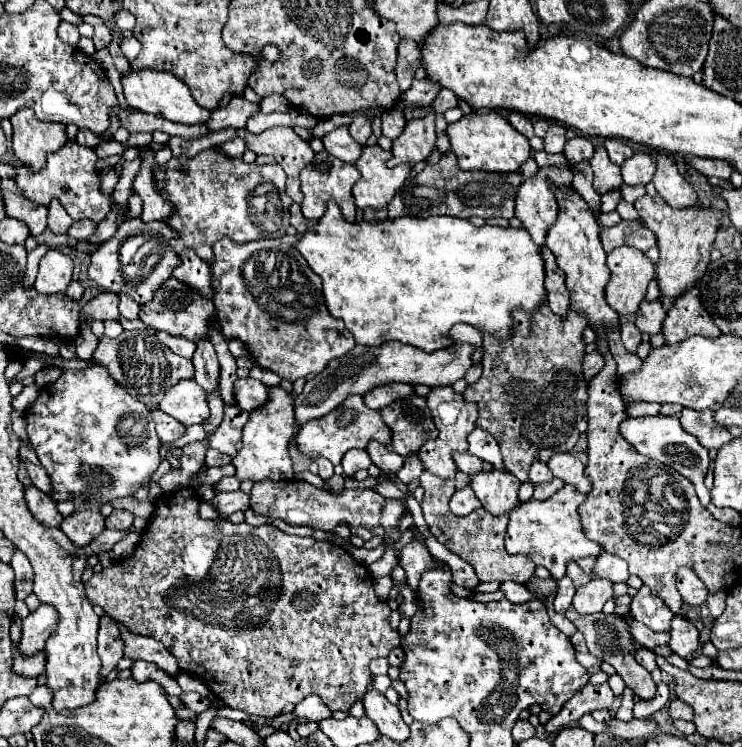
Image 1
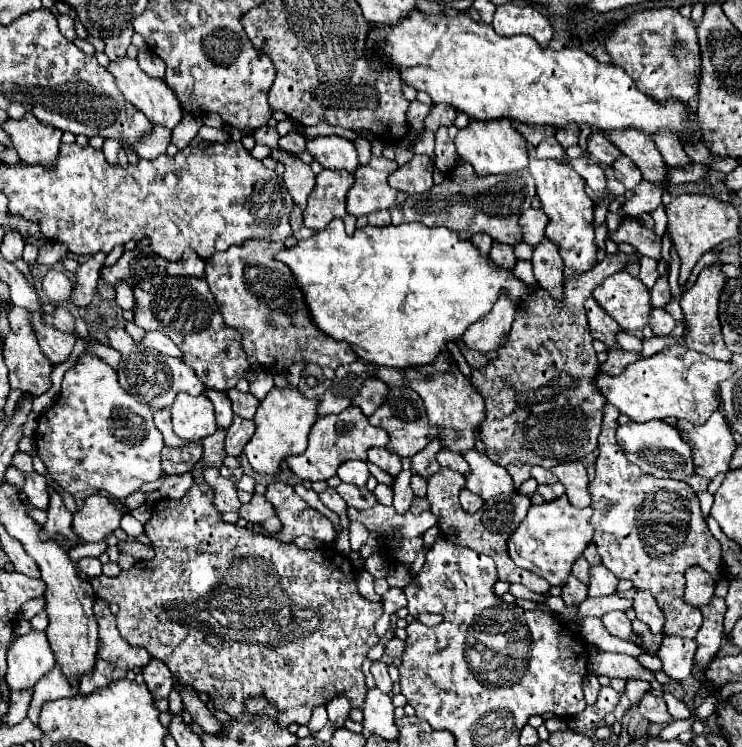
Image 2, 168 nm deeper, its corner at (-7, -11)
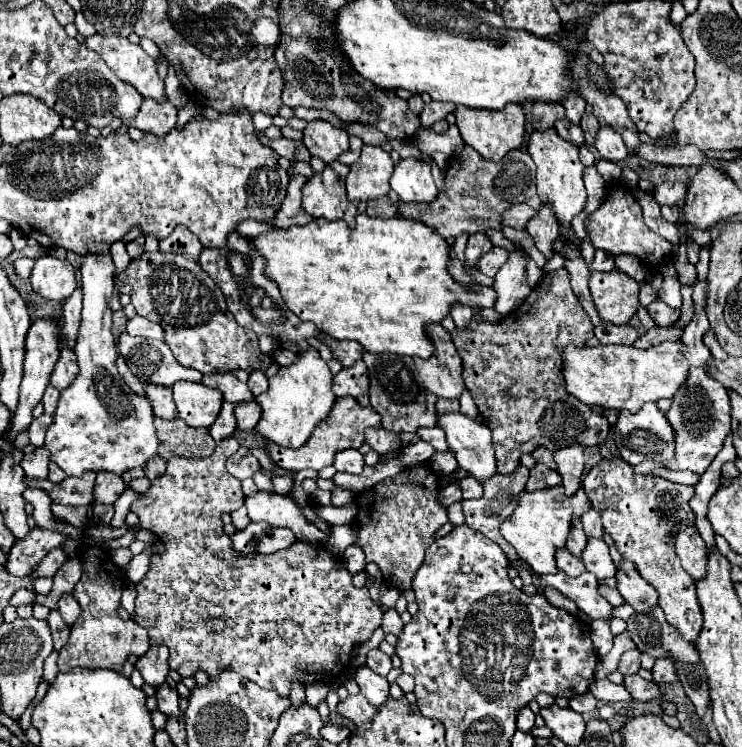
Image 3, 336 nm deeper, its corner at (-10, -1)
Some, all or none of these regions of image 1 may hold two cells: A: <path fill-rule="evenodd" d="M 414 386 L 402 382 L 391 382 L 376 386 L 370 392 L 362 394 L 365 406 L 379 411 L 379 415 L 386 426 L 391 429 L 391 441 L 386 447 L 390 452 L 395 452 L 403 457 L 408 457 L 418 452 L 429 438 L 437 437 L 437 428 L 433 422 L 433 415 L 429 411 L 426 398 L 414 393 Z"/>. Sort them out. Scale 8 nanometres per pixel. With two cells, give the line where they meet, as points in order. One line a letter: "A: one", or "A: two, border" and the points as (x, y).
A: two, border (414, 393), (395, 399), (378, 410)

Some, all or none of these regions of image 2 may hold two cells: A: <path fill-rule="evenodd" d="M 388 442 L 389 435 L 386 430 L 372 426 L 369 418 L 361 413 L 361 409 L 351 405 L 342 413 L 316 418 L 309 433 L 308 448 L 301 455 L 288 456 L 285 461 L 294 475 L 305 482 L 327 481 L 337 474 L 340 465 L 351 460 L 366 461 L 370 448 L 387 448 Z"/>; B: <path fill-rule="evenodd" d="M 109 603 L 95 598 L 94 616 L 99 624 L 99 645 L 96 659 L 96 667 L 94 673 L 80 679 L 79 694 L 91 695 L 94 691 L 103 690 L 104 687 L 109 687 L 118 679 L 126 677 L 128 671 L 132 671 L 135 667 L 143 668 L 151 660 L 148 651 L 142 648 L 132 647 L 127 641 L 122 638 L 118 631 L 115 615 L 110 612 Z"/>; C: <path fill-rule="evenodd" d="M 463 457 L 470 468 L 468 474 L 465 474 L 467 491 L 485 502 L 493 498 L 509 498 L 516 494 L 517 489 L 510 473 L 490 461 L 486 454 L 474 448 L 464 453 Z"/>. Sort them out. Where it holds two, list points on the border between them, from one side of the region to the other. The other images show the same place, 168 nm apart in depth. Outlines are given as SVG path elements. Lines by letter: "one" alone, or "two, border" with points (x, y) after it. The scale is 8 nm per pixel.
A: one
B: one
C: one

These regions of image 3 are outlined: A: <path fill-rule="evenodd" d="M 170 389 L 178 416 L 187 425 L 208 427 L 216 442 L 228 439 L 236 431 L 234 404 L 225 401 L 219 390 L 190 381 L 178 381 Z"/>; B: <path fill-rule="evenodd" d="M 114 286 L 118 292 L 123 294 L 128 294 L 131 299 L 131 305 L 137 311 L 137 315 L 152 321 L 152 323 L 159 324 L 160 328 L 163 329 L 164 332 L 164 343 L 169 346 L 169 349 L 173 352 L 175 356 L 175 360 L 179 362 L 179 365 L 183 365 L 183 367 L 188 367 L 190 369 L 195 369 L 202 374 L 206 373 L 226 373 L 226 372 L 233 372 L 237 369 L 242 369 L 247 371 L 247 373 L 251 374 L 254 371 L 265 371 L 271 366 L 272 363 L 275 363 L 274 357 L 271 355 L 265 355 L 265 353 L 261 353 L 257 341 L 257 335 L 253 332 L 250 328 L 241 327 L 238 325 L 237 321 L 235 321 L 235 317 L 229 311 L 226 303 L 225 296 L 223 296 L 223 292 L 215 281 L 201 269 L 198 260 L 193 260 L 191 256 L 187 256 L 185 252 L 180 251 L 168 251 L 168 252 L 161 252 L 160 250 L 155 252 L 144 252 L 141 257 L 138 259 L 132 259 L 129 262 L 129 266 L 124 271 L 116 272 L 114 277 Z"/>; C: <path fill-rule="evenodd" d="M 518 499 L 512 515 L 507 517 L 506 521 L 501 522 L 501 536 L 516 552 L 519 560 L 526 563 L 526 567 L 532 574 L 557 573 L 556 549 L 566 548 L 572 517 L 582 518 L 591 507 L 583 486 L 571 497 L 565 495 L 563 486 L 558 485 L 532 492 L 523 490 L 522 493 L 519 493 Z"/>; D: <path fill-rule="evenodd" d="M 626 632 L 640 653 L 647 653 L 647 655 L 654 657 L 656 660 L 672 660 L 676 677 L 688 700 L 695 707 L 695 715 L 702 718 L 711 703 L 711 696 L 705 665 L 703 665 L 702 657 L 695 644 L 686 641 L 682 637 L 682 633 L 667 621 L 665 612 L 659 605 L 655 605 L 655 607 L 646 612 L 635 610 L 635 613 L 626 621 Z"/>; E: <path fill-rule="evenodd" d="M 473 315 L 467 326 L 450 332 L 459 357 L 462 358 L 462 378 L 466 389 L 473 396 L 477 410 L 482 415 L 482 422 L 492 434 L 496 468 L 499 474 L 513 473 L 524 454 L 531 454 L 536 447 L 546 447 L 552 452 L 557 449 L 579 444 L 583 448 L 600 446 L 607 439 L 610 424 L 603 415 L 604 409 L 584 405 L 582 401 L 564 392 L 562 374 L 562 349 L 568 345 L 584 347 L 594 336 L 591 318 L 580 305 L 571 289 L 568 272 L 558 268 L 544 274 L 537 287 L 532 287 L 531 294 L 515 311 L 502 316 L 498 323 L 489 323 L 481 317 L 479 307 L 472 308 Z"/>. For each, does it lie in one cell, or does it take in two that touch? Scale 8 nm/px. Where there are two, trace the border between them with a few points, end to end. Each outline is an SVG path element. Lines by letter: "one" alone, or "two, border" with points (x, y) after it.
A: two, border (225, 401), (218, 415), (210, 428)
B: one
C: one
D: one
E: one

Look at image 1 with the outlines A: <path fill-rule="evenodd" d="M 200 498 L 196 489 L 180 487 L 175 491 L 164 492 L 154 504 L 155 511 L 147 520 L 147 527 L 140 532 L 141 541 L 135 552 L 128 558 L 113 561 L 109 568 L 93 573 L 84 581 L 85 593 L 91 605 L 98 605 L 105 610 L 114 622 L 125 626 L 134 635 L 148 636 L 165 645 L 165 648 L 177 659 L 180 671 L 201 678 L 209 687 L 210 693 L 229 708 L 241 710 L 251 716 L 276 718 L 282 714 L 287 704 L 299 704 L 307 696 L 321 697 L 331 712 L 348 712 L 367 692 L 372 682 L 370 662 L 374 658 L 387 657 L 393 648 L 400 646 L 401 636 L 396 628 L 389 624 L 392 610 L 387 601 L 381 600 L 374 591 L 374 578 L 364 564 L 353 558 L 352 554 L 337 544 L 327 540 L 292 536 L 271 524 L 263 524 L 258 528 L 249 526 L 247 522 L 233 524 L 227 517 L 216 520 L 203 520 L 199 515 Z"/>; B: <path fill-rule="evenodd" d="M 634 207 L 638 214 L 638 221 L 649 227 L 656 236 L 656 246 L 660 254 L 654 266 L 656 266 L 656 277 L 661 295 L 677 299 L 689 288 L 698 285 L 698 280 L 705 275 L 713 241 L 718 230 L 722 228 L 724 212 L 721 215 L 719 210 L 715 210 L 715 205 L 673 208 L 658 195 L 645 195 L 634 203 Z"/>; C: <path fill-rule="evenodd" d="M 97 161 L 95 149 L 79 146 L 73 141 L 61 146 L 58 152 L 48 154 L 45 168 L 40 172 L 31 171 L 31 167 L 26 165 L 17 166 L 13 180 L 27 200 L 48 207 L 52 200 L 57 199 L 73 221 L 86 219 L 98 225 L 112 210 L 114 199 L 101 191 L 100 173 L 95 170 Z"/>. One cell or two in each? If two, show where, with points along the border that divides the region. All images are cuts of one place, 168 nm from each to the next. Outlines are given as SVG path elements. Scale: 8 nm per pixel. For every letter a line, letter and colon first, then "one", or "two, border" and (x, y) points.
A: one
B: one
C: one

